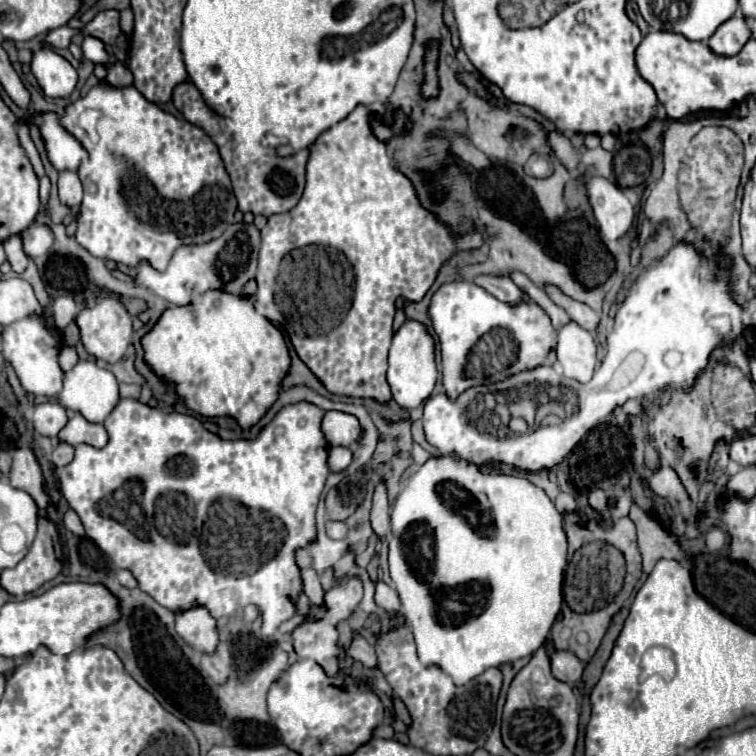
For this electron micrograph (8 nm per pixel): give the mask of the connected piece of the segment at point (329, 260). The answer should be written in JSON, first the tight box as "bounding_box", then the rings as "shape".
{"bounding_box":[255,106,487,402],"shape":[[[357,106],[345,120],[331,126],[327,132],[323,132],[317,138],[317,142],[313,142],[311,158],[307,162],[307,186],[305,186],[305,192],[303,192],[301,200],[297,202],[297,206],[285,214],[271,216],[267,220],[265,228],[261,230],[259,268],[257,268],[257,276],[255,276],[255,280],[257,280],[255,306],[257,306],[257,310],[261,310],[265,314],[265,318],[269,318],[273,324],[279,324],[287,332],[297,356],[313,370],[313,374],[325,384],[325,388],[329,392],[357,396],[357,398],[375,398],[377,402],[387,402],[387,400],[391,400],[391,390],[385,380],[385,370],[387,370],[387,350],[389,350],[391,338],[393,338],[391,324],[393,324],[393,316],[395,316],[395,300],[399,296],[407,298],[407,300],[421,300],[427,290],[431,288],[439,266],[447,258],[451,258],[459,248],[477,248],[485,238],[487,238],[485,234],[471,234],[471,236],[463,236],[463,238],[455,240],[455,236],[451,234],[451,230],[447,226],[439,224],[433,214],[429,214],[427,210],[421,208],[421,204],[415,196],[413,184],[409,182],[409,178],[405,178],[401,172],[397,172],[393,168],[393,160],[389,156],[387,146],[373,136],[371,126],[367,124],[367,108]]]}

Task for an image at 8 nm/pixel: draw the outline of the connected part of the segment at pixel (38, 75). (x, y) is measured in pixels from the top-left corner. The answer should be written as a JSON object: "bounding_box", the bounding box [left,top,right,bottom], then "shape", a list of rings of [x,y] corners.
{"bounding_box":[31,48,77,98],"shape":[[[51,48],[33,52],[31,72],[49,98],[67,98],[77,84],[77,70]]]}

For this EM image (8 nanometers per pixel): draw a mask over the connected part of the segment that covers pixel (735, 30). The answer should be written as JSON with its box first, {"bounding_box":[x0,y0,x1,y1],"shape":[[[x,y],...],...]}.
{"bounding_box":[709,16,751,56],"shape":[[[733,16],[731,20],[723,22],[715,34],[709,38],[709,48],[717,54],[717,56],[733,56],[739,54],[743,44],[751,38],[747,20],[743,16]]]}

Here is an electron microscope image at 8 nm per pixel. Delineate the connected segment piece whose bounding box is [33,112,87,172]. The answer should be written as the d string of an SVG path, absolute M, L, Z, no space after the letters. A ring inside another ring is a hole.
M53 112L39 114L33 120L45 138L47 154L57 170L77 170L77 166L87 160L85 148L59 124L59 116Z

